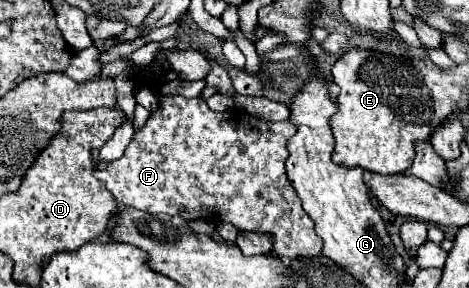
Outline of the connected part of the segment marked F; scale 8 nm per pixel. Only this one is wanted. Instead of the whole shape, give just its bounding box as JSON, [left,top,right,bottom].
[93,94,323,260]

